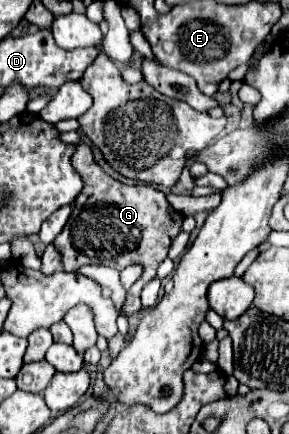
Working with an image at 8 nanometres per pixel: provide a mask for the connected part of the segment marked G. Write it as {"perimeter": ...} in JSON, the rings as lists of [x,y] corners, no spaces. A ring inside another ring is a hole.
{"perimeter":[[[86,144],[76,146],[76,152],[72,154],[72,166],[80,174],[84,188],[74,200],[72,214],[64,226],[64,232],[60,232],[60,236],[54,240],[54,246],[62,256],[64,270],[80,268],[90,262],[98,262],[100,266],[110,266],[116,270],[124,270],[130,264],[144,264],[144,274],[127,291],[123,307],[127,317],[138,314],[142,308],[140,292],[156,276],[158,266],[166,260],[172,240],[182,230],[184,216],[168,204],[164,192],[146,184],[126,186],[110,178],[94,162],[92,150]],[[86,252],[100,252],[100,260],[96,254],[90,256]]]}

